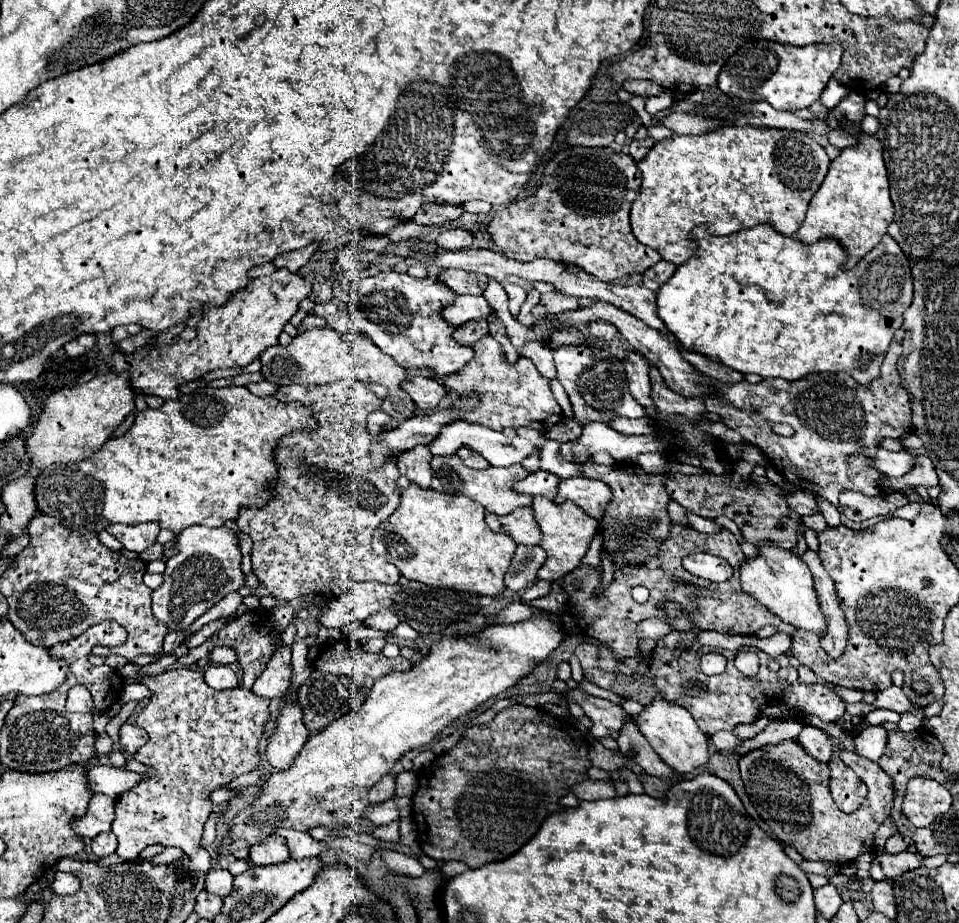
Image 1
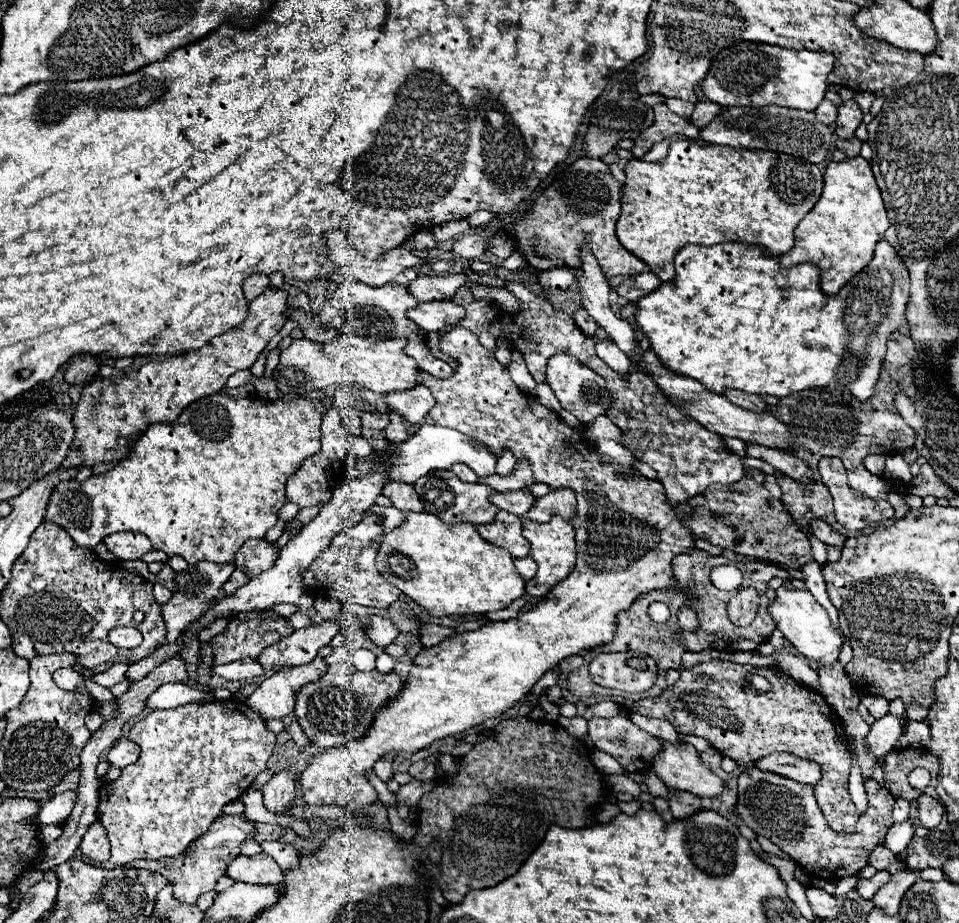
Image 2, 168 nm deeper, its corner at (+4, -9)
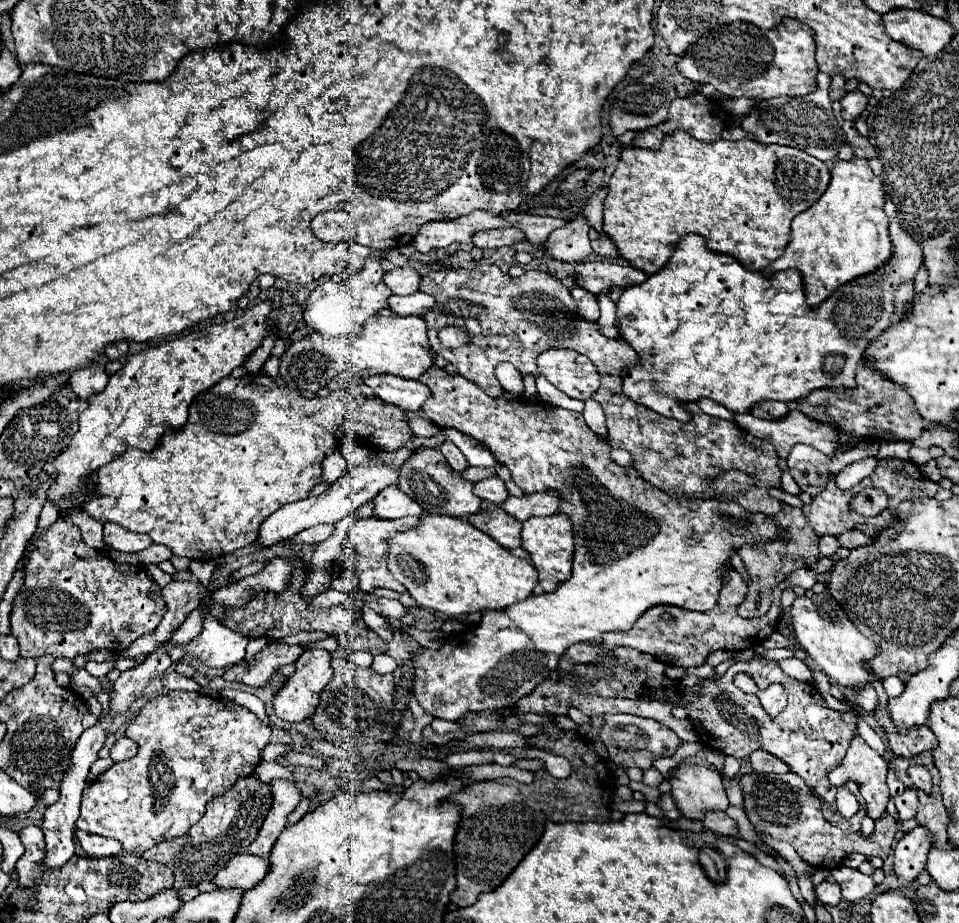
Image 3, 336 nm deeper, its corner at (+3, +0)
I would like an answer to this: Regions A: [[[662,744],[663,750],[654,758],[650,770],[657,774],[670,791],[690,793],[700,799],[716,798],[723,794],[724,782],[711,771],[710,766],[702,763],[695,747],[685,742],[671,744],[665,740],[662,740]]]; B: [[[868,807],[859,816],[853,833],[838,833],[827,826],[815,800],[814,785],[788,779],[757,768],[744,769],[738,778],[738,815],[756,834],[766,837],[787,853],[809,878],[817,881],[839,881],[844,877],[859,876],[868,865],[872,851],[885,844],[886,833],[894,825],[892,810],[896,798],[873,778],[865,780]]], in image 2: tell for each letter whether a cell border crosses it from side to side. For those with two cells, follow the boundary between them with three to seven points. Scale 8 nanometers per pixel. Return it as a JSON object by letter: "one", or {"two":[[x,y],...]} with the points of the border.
{"A":"one","B":"one"}

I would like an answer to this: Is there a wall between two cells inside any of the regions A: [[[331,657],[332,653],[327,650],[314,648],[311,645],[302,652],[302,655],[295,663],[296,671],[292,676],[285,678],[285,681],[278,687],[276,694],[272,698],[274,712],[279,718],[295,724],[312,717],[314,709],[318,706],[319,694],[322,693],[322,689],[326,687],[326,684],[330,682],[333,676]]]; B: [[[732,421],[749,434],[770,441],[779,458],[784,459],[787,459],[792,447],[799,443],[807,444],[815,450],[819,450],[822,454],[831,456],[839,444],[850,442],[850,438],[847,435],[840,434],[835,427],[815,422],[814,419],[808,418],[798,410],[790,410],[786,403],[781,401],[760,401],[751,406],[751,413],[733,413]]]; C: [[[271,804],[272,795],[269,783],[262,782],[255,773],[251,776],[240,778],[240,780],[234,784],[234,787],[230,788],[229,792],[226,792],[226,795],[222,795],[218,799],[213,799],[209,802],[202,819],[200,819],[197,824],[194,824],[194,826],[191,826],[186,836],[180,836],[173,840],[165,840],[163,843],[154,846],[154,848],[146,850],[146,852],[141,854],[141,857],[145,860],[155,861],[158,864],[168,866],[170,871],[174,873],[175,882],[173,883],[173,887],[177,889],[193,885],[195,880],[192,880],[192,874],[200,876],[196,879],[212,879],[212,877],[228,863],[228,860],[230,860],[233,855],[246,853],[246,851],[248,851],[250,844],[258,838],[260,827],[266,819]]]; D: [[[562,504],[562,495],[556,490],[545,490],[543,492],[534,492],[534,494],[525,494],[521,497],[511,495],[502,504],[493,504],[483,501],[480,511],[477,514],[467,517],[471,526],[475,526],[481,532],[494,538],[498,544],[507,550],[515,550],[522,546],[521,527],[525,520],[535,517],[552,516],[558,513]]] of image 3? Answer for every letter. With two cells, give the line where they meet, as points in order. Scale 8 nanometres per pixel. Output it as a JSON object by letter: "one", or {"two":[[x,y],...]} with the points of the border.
{"A":"one","B":{"two":[[789,409],[784,415],[776,419],[762,418],[750,413]]},"C":"one","D":{"two":[[498,505],[511,515],[523,522]]}}

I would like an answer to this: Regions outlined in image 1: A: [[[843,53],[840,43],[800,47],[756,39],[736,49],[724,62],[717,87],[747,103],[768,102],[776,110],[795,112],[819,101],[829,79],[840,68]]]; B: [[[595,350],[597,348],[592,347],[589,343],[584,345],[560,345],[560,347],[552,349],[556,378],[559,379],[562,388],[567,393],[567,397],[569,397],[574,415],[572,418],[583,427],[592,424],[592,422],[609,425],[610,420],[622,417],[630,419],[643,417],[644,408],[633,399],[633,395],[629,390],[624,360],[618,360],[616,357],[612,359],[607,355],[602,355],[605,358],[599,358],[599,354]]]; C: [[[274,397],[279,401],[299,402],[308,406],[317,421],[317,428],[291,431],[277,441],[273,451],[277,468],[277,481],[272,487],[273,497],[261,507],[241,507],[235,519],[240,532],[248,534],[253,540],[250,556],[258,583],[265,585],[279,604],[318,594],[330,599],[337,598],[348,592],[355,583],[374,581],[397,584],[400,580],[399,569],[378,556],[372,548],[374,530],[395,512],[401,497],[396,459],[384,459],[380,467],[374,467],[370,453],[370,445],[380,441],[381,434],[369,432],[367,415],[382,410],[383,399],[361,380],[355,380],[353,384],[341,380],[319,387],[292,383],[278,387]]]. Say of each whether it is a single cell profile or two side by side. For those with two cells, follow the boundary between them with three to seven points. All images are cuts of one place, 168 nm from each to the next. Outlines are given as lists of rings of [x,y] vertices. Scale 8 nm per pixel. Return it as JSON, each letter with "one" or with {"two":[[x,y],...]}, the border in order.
{"A":"one","B":"one","C":"one"}

